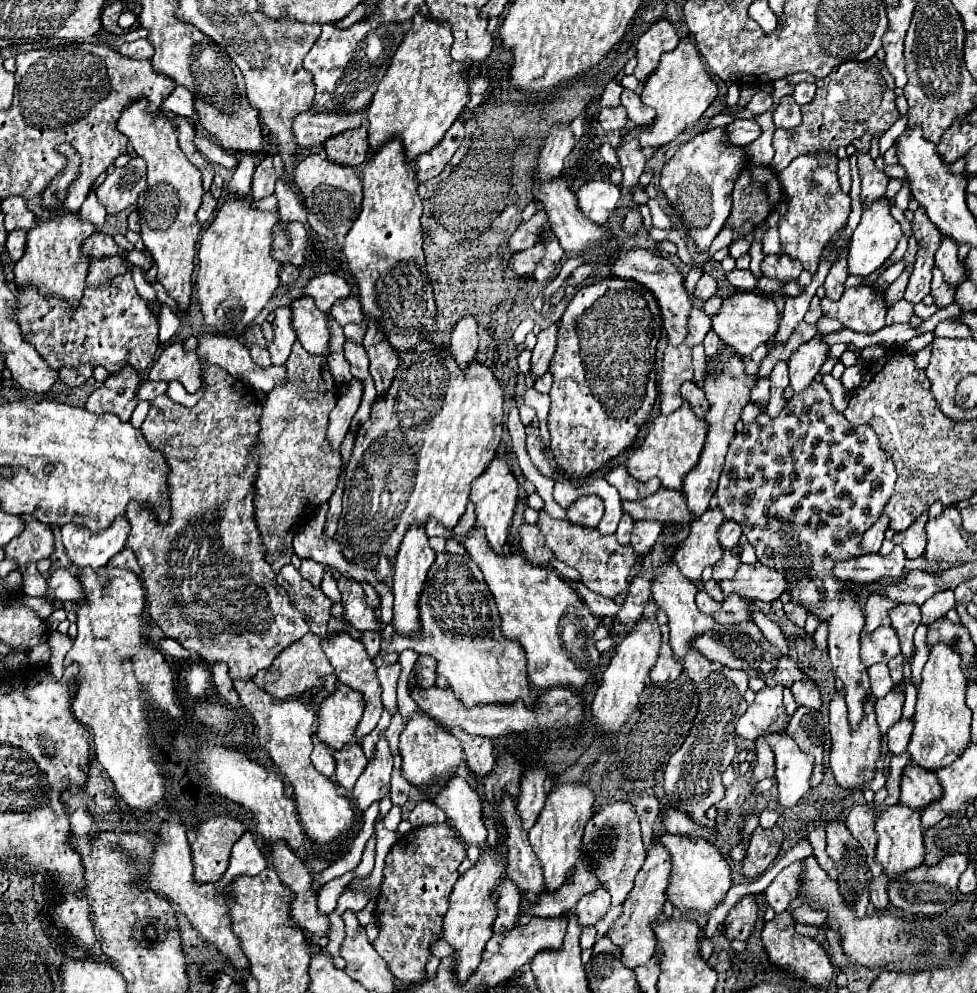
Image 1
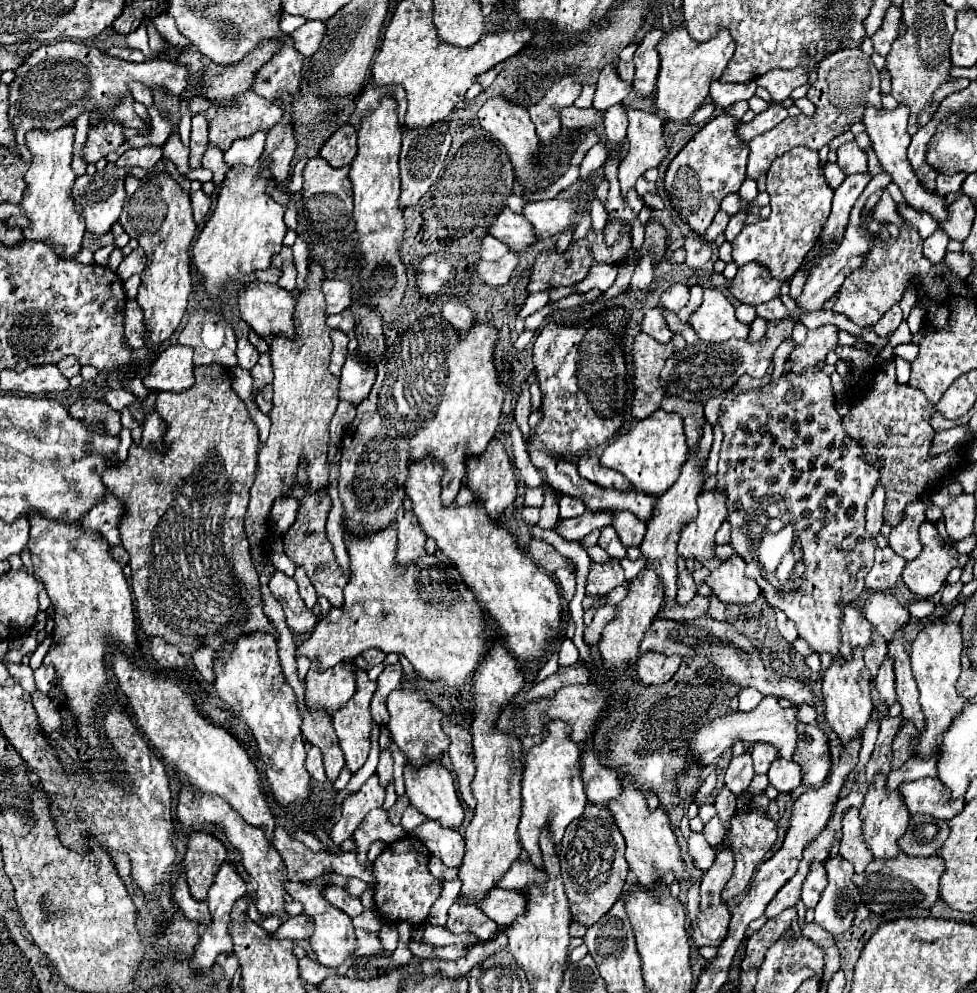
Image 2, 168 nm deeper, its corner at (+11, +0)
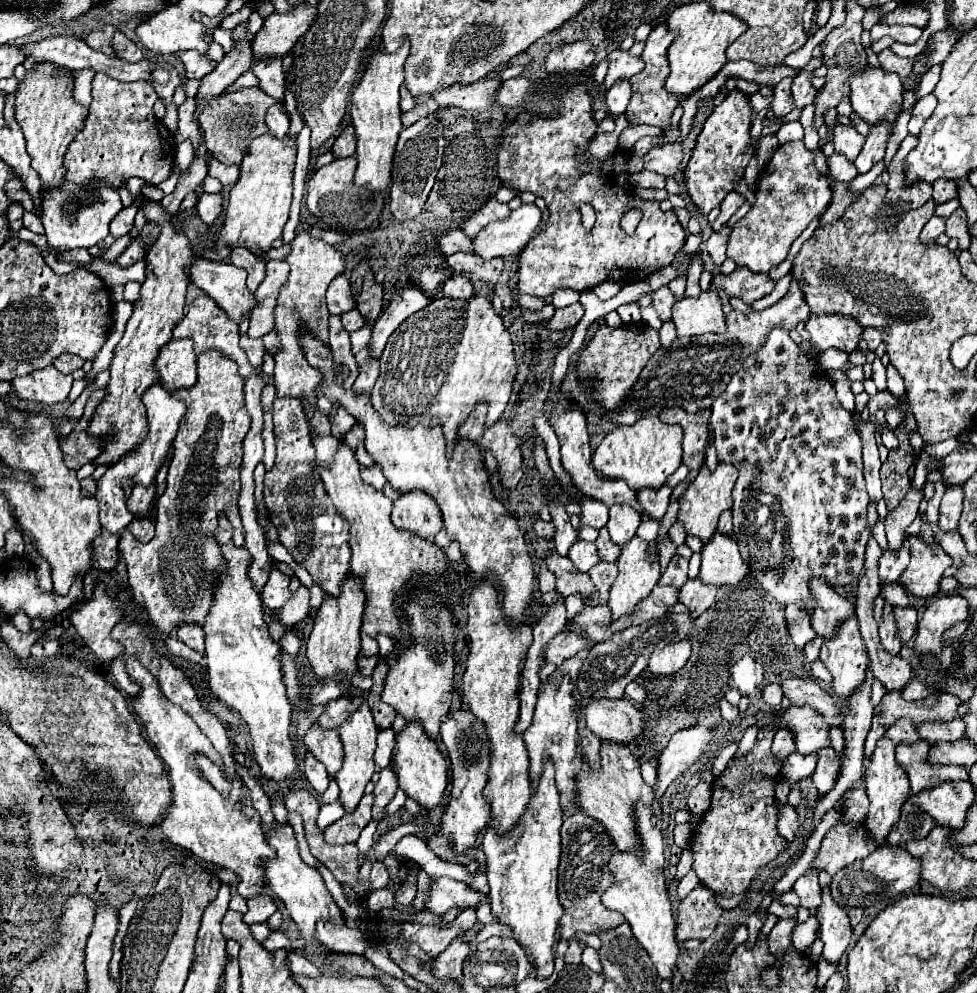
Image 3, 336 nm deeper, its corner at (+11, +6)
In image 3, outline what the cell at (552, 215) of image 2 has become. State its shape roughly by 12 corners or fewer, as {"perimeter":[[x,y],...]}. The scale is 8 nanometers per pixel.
{"perimeter":[[522,204],[508,220],[474,238],[482,258],[518,258],[542,224],[542,210]]}

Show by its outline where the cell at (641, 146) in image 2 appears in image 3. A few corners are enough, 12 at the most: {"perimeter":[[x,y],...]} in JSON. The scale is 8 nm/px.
{"perimeter":[[658,144],[644,154],[644,168],[662,176],[678,172],[680,144]]}

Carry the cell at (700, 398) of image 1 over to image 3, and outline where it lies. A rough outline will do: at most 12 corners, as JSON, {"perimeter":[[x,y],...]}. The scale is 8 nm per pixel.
{"perimeter":[[664,408],[662,422],[684,430],[682,462],[692,470],[704,462],[710,410]]}

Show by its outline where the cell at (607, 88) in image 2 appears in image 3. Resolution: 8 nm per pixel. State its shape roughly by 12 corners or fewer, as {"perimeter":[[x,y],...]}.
{"perimeter":[[624,50],[608,54],[604,88],[642,70],[642,58]]}

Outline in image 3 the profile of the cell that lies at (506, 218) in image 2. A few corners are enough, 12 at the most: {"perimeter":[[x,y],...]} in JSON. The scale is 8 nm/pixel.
{"perimeter":[[490,198],[466,224],[476,238],[490,222],[510,218],[508,204]]}

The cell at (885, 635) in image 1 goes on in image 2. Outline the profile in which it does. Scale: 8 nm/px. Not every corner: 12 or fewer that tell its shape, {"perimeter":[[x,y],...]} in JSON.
{"perimeter":[[852,606],[844,608],[840,654],[870,644],[870,622]]}

